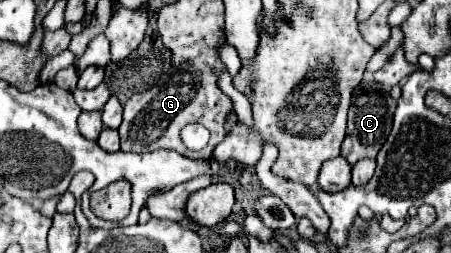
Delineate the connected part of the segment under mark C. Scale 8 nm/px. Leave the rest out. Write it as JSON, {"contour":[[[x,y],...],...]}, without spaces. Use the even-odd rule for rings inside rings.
{"contour":[[[362,81],[358,85],[358,91],[354,91],[354,95],[352,95],[346,139],[342,143],[342,157],[350,165],[354,165],[360,159],[376,159],[382,143],[390,135],[394,111],[396,111],[396,101],[390,97],[388,87],[378,87],[378,83],[374,83],[374,81]]]}

